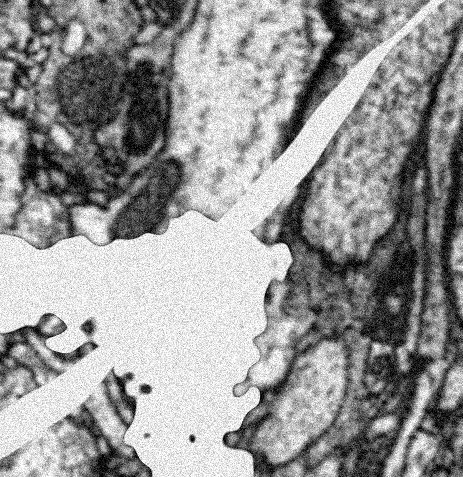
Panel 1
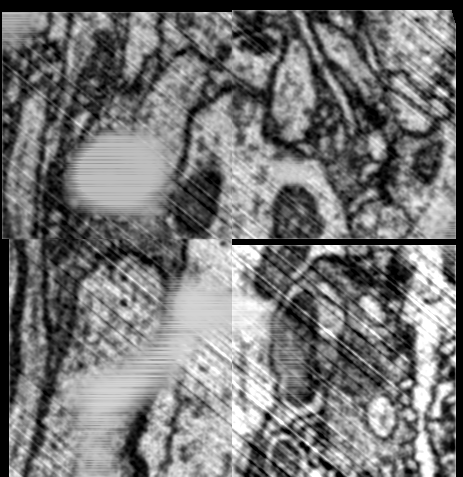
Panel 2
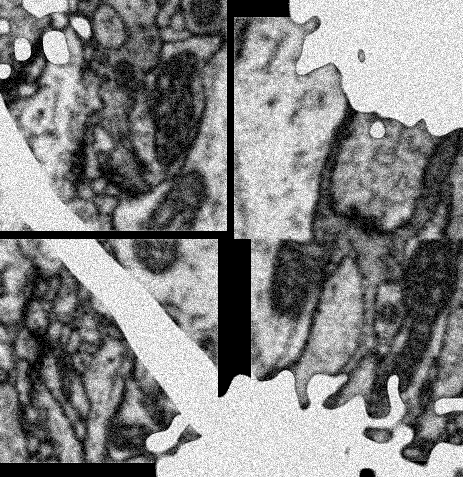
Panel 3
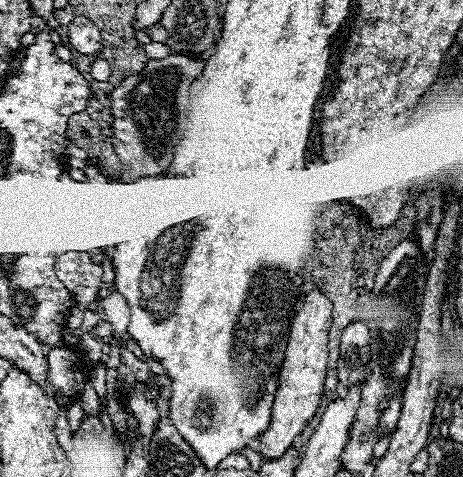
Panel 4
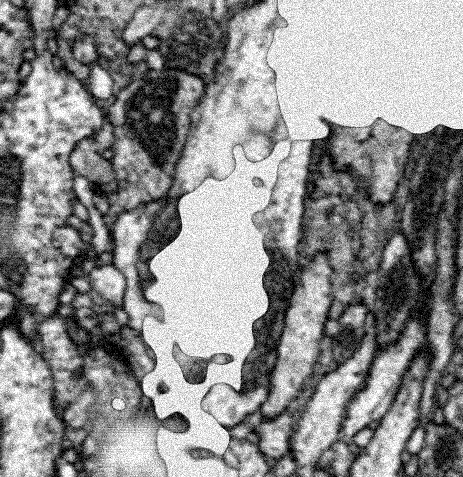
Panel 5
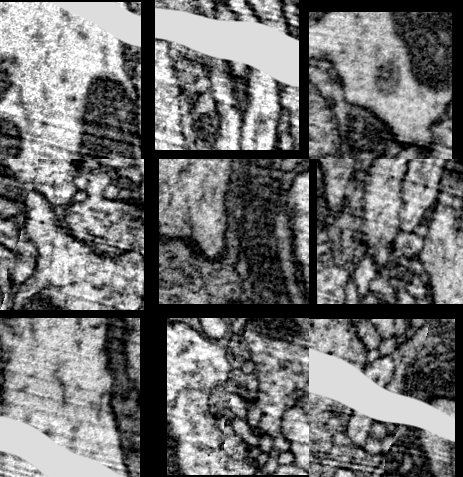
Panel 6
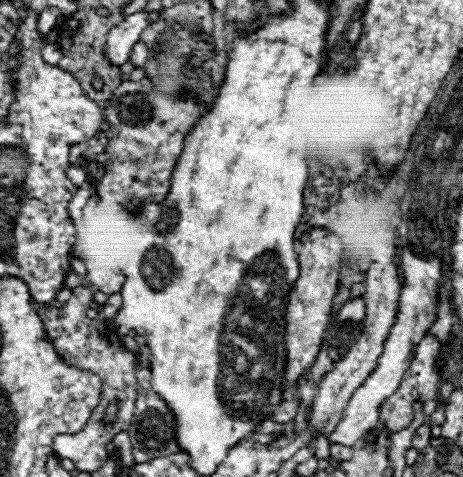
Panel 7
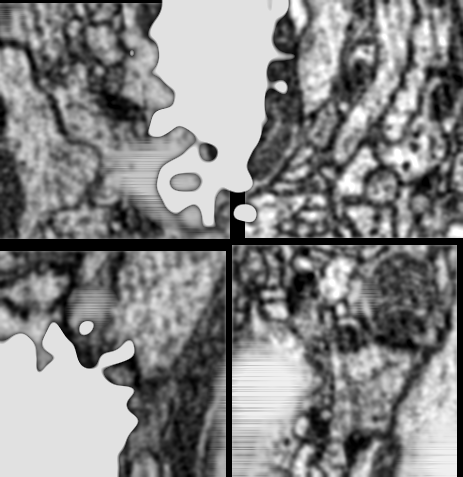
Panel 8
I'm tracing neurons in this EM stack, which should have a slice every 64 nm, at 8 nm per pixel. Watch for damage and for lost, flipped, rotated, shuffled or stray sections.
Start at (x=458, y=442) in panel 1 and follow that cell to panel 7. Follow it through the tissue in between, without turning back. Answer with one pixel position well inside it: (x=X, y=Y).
(x=442, y=456)

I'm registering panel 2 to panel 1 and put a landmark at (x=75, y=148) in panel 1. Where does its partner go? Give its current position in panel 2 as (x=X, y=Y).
(x=357, y=300)

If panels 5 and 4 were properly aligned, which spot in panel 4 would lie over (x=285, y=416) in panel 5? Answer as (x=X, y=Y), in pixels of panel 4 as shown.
(x=292, y=446)

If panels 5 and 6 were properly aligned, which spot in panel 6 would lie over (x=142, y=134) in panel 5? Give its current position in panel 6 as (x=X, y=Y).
(x=276, y=334)

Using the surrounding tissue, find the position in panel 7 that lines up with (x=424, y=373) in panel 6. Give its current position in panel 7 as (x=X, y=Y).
(x=175, y=54)

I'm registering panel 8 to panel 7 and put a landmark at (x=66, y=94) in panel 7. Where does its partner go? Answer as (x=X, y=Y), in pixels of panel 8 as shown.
(x=294, y=351)

